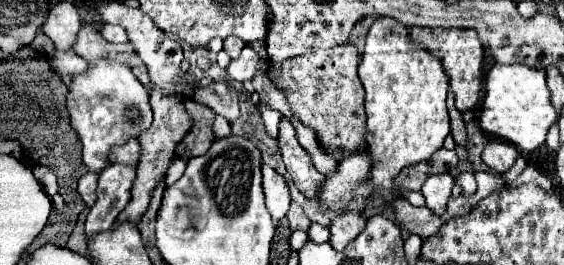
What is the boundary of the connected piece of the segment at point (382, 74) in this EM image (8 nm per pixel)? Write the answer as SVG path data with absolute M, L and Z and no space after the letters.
M388 16L372 24L366 36L366 50L358 76L366 90L368 152L374 154L370 184L392 190L392 180L404 166L428 160L450 134L450 118L446 110L450 78L440 58L418 48L418 44L410 40L408 26L402 26Z

